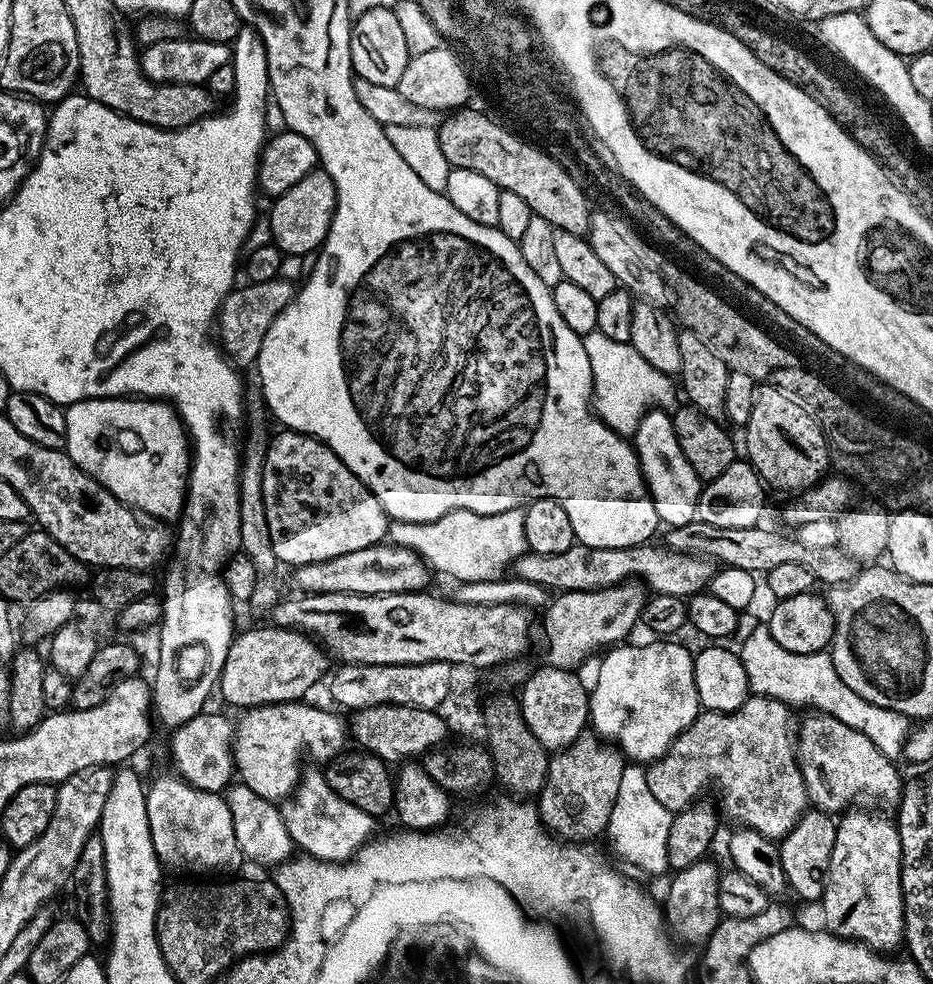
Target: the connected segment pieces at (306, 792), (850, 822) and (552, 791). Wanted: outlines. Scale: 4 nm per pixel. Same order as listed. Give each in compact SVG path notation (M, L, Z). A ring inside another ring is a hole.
M319 767L316 768L310 769L309 772L307 769L301 775L294 795L283 801L282 811L286 830L293 845L299 851L301 848L305 852L301 853L313 861L349 861L369 842L373 835L371 832L378 824L377 817L366 814L366 810L358 810L358 806L338 798L338 794L330 790L323 771Z
M849 810L839 817L834 838L834 850L828 863L828 879L824 881L823 927L843 940L857 940L881 954L895 953L895 948L905 943L904 939L904 891L900 881L902 842L900 830L884 816L876 812Z
M585 734L583 736L579 736L579 738L577 738L577 740L575 740L569 748L559 749L559 751L557 751L548 761L548 777L544 783L543 790L540 792L538 797L541 822L544 824L544 827L547 828L547 831L551 833L553 837L559 838L564 842L592 842L588 840L594 839L595 836L603 837L608 831L611 810L614 808L614 802L618 795L618 786L621 785L621 777L625 765L626 757L624 753L620 751L619 747L617 747L615 743L600 739L600 737L595 734Z

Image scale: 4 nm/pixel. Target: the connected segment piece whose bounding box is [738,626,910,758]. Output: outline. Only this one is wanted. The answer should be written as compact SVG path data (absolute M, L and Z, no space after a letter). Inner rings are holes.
M760 626L745 638L744 645L738 648L738 655L742 666L746 666L751 695L769 696L797 709L824 712L827 716L838 718L838 722L846 722L846 726L858 730L858 734L866 734L866 738L870 738L870 742L874 742L874 746L878 746L878 750L889 758L903 757L910 731L909 717L874 706L874 702L866 702L866 698L854 694L854 690L838 678L838 670L834 670L834 662L827 651L794 654L790 650L782 650L782 646L774 642L768 627Z

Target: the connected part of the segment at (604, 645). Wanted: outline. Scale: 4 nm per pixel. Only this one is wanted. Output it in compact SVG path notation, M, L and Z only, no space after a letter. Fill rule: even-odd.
M625 582L597 592L559 593L556 601L547 605L548 613L544 616L544 632L548 635L547 663L554 668L576 670L591 652L599 653L627 641L632 627L642 620L646 603L643 591L645 589L639 583Z

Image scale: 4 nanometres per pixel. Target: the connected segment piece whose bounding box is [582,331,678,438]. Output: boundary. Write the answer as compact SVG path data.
M597 331L586 334L582 339L592 371L592 407L600 421L615 435L635 437L642 418L650 410L668 410L677 403L678 388L673 377L662 374L662 370L654 370L654 366L650 366L650 362L646 362L632 344L614 342Z

